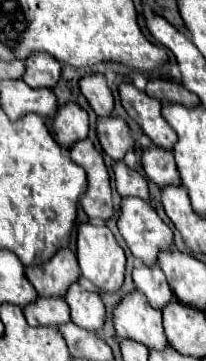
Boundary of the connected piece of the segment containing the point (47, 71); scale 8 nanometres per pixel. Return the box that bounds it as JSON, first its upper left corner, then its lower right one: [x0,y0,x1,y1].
[23,53,61,89]

